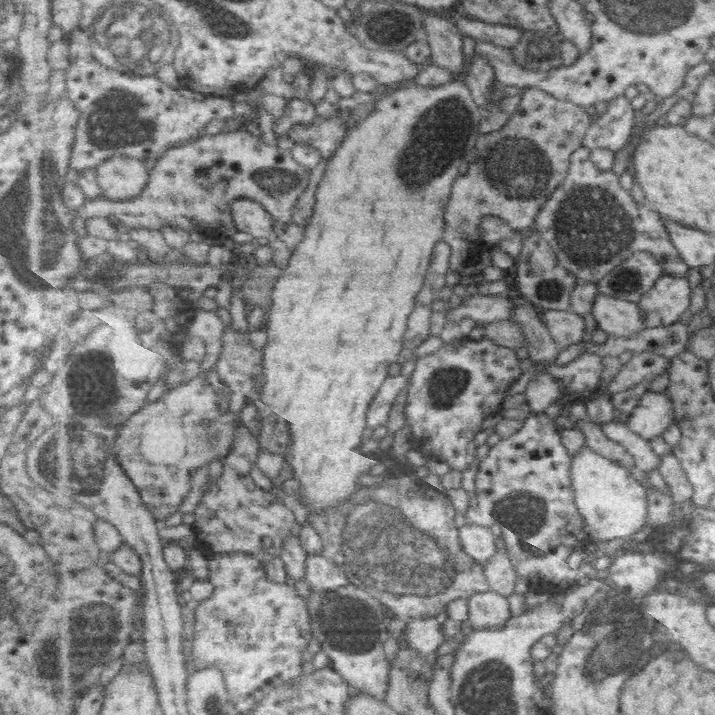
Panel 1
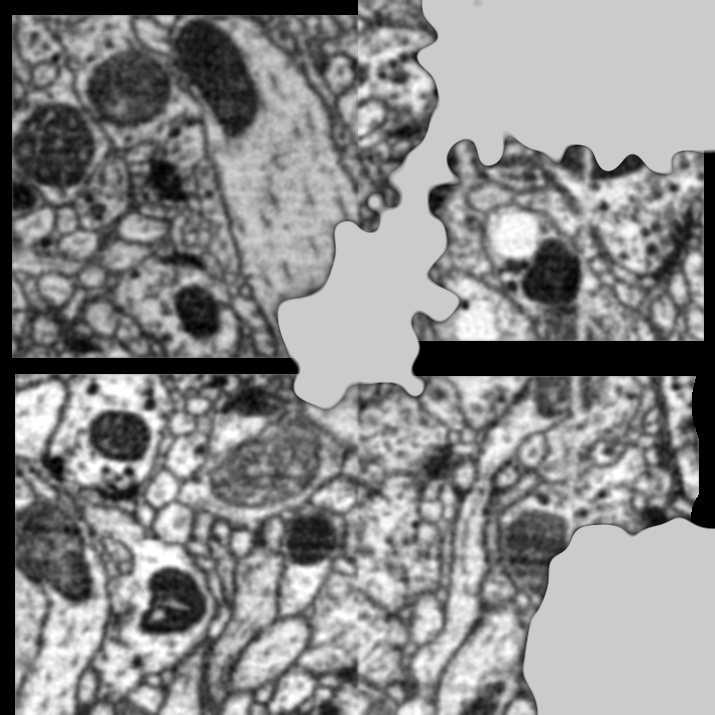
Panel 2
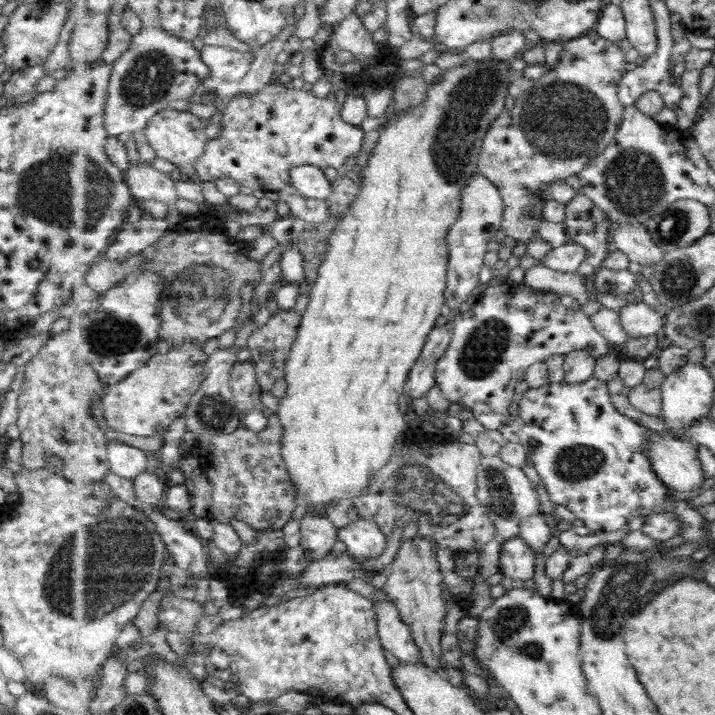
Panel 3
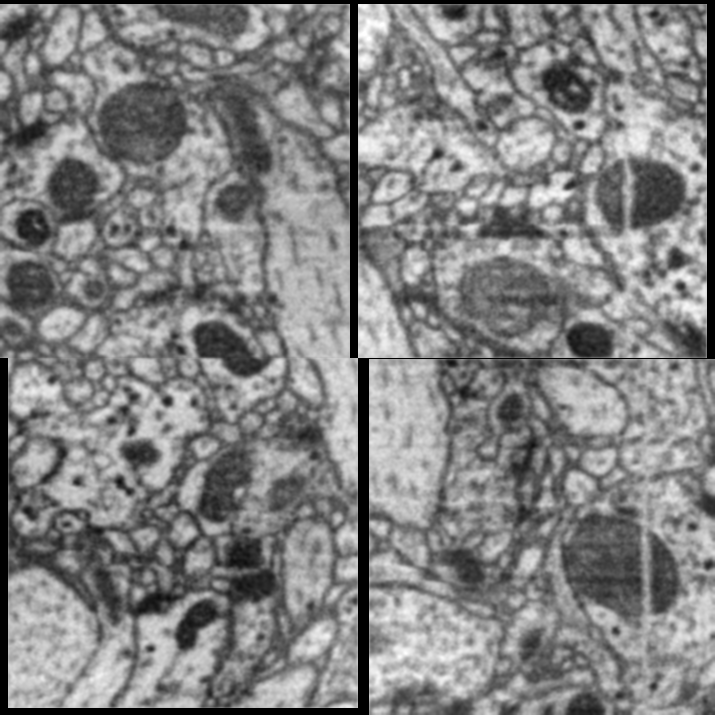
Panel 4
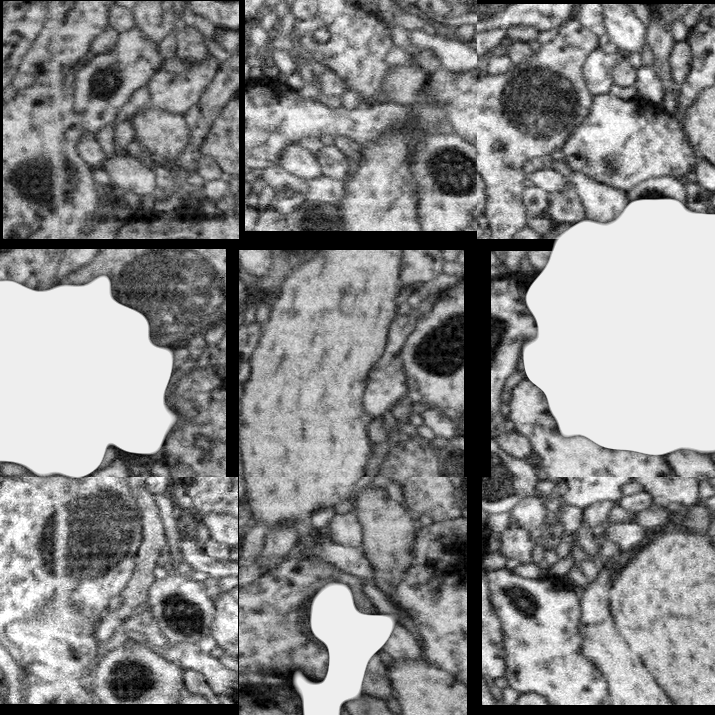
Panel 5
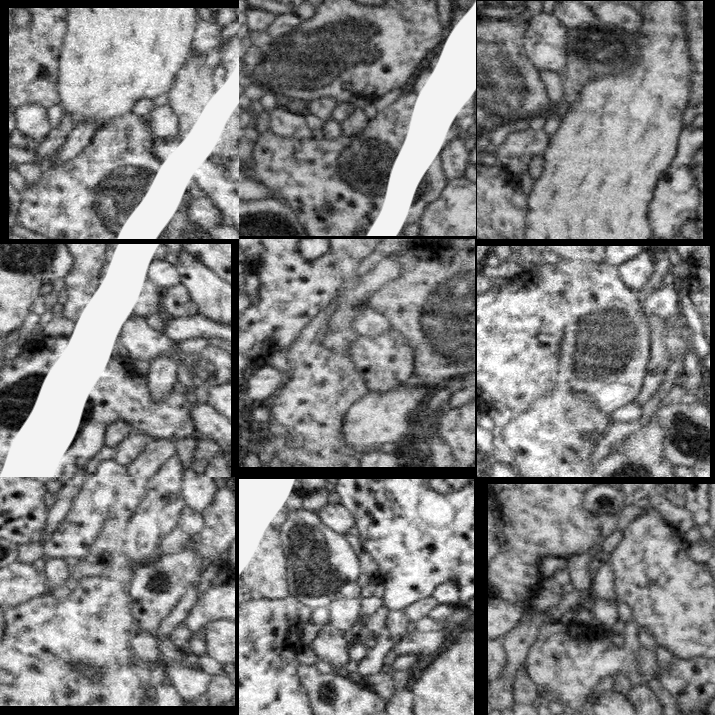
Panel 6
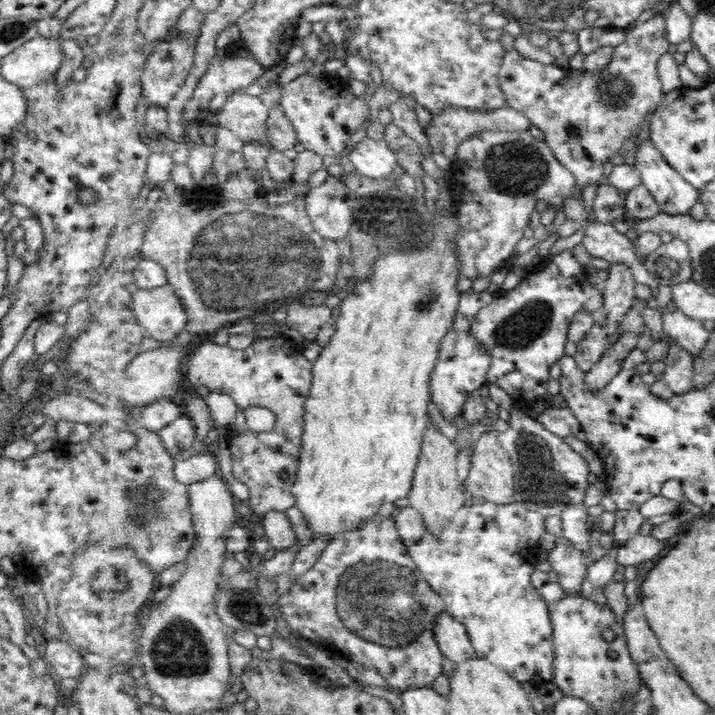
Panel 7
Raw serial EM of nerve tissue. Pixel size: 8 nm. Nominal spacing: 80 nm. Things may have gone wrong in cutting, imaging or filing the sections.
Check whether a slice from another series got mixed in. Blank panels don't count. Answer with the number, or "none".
none

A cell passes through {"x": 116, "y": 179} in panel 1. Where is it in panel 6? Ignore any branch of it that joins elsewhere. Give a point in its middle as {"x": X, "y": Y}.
{"x": 229, "y": 641}

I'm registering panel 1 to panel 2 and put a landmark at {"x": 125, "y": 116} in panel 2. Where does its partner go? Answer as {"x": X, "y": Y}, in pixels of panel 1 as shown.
{"x": 521, "y": 196}

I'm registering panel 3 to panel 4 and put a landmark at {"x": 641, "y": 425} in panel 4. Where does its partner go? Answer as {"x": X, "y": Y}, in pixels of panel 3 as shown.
{"x": 84, "y": 424}

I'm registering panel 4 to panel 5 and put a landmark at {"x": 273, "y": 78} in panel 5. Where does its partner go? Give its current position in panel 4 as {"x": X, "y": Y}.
{"x": 413, "y": 104}

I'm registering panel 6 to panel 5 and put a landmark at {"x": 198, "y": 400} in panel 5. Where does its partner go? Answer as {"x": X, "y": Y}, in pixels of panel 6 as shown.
{"x": 486, "y": 196}

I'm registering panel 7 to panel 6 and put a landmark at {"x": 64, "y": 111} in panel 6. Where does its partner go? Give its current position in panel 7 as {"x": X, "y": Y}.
{"x": 306, "y": 512}

